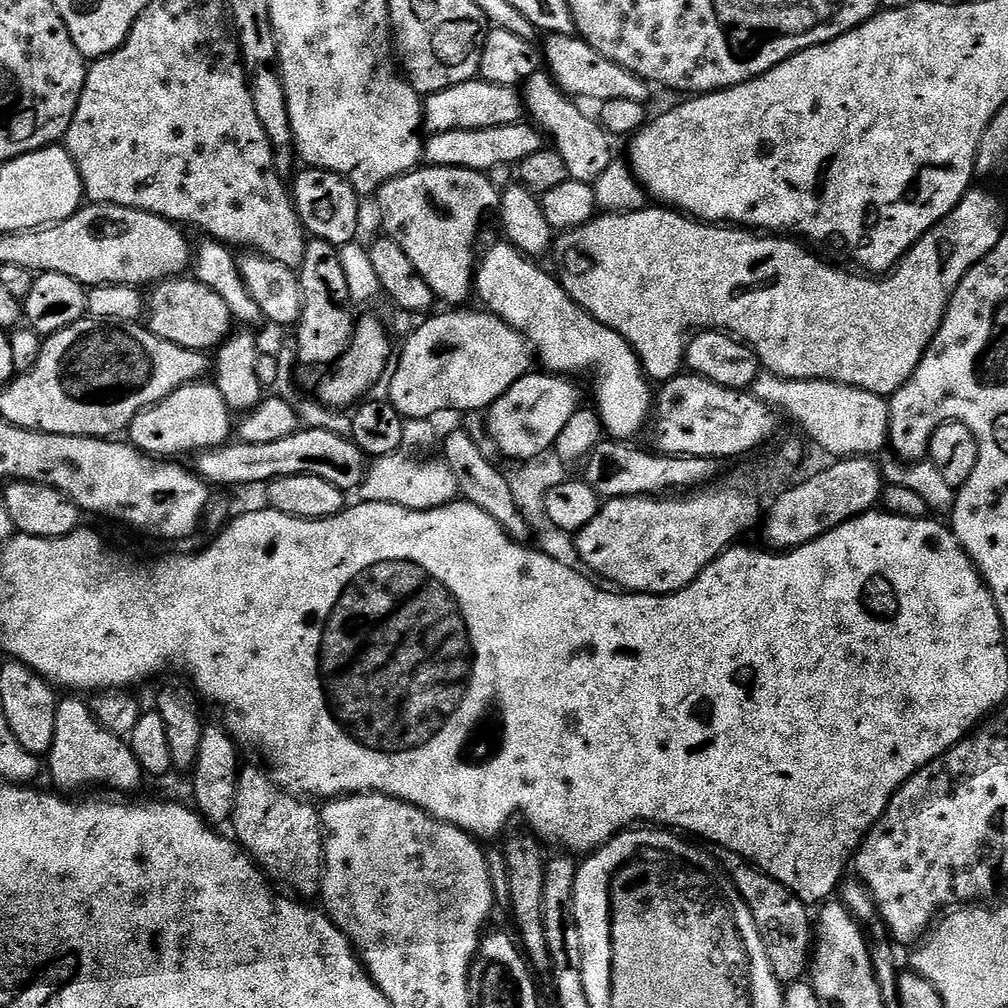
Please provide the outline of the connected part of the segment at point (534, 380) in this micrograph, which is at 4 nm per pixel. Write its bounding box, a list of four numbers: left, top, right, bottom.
[486,371,582,462]

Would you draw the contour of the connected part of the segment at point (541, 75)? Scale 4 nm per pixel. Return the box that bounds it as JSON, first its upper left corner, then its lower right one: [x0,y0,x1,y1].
[523,71,614,184]

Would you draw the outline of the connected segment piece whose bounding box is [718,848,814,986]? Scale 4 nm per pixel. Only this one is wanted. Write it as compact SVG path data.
M719 849L718 863L752 912L754 926L758 926L758 934L781 985L787 986L805 979L814 949L814 920L812 916L808 917L809 905L800 901L786 886L770 878L761 868L730 850Z

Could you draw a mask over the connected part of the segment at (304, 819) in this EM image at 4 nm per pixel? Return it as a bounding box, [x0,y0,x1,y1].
[230,768,324,897]

